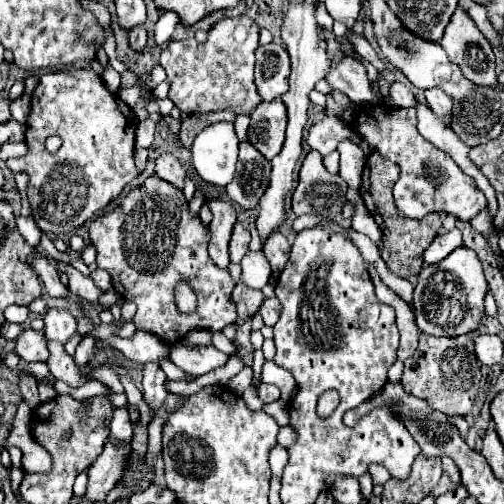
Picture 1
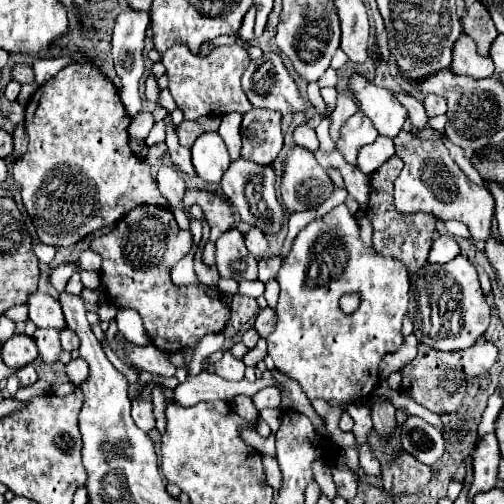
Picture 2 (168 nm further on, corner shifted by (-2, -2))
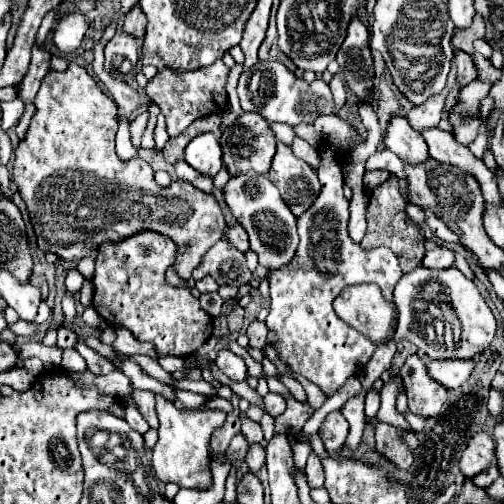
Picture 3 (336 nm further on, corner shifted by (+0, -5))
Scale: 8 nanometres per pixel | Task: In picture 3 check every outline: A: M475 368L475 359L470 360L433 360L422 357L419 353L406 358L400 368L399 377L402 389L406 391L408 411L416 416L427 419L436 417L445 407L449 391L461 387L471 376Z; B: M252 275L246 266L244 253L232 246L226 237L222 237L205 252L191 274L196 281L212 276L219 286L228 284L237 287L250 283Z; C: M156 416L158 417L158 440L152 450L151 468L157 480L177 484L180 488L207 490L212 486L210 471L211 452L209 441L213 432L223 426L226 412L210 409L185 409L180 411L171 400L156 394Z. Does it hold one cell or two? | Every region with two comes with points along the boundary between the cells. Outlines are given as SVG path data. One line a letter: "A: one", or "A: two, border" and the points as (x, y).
A: two, border (426, 359), (424, 365), (426, 372), (448, 391)
B: one
C: one

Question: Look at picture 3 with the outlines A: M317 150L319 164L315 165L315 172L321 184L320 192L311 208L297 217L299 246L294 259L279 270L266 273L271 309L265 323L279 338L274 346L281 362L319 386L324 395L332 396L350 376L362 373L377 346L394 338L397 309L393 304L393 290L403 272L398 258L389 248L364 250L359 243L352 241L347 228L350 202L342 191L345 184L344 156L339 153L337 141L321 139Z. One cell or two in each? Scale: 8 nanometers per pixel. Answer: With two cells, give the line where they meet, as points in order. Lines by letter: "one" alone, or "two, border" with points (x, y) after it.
A: two, border (392, 301), (383, 297), (374, 282), (345, 285), (333, 299), (335, 312), (376, 347)

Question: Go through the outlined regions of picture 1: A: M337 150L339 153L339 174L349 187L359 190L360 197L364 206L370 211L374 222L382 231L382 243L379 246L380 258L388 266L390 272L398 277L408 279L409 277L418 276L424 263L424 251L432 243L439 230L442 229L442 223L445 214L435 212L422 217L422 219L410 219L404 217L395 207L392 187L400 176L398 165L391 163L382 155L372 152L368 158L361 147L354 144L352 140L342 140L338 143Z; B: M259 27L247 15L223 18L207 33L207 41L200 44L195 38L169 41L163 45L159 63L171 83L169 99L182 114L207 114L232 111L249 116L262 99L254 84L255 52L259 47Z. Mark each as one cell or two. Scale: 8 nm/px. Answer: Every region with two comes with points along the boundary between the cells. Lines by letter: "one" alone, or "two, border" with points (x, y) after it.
A: two, border (367, 158), (361, 172), (359, 189)
B: one

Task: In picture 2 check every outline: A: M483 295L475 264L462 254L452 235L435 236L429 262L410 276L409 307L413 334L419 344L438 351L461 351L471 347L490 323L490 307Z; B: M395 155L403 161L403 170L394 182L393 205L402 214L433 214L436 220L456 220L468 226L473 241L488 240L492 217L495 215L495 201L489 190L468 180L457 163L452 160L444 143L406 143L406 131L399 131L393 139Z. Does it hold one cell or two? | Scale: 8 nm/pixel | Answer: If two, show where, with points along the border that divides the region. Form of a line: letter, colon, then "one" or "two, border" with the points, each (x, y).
A: two, border (461, 253), (446, 262), (428, 262)
B: one

